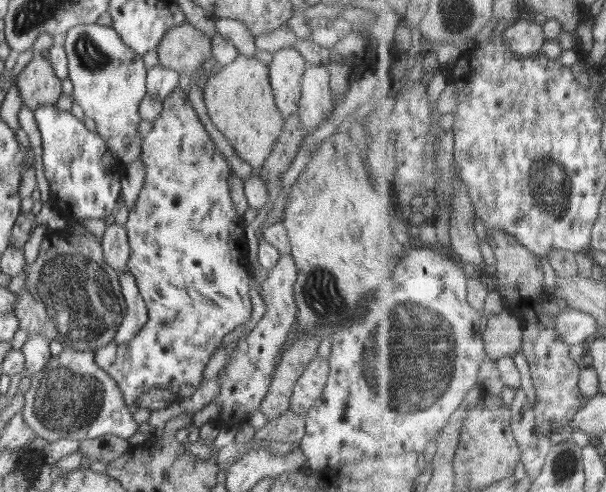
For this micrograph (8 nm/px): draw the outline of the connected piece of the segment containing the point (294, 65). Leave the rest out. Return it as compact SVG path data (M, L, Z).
M296 47L273 52L269 65L269 83L275 105L284 118L302 110L299 106L301 78L309 64L303 50Z

